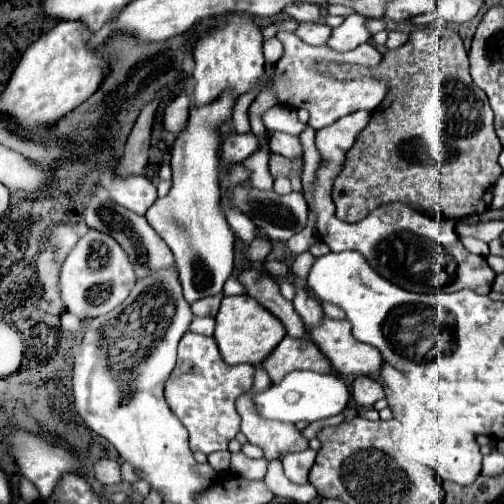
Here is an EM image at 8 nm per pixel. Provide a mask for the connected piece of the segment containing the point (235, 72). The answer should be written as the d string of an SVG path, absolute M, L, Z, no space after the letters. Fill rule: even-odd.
M226 15L226 23L214 27L204 35L194 47L194 107L204 107L214 103L224 91L230 91L234 101L258 87L264 75L264 53L262 53L262 31L246 15Z

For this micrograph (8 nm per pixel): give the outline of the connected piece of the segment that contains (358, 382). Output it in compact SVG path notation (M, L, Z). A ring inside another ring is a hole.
M360 375L352 383L352 397L360 407L372 407L378 399L384 397L384 389L380 381Z

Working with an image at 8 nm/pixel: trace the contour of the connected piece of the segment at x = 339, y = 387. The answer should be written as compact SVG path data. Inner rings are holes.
M292 371L280 383L274 383L268 389L264 389L252 397L256 411L264 419L284 421L284 423L298 423L298 421L312 423L318 419L338 415L346 409L348 401L350 401L350 391L340 377L320 375L320 373L312 373L312 371Z

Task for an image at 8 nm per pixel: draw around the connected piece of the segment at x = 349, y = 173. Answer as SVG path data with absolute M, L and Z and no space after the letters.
M434 27L426 33L428 29L416 29L408 35L408 41L396 49L396 51L386 51L382 65L376 69L360 69L354 65L318 65L318 69L326 71L328 75L334 75L338 79L350 79L350 77L364 77L364 75L384 75L388 77L388 95L384 97L384 101L380 103L380 107L376 107L372 111L372 121L368 123L368 129L364 129L364 133L360 133L360 137L356 139L356 145L352 145L352 149L346 153L346 161L342 171L336 175L334 185L332 185L332 201L336 205L336 217L346 221L346 223L358 223L362 221L372 209L386 205L386 203L404 203L406 207L410 207L412 211L418 211L422 215L430 215L434 219L438 219L440 215L444 215L444 219L458 219L458 217L472 217L478 213L484 213L490 209L490 201L492 201L492 187L498 179L498 175L502 175L502 169L498 165L498 155L502 151L502 145L496 137L494 131L494 113L488 105L486 93L472 81L470 71L468 71L468 55L466 49L462 45L462 39L458 37L456 31L446 29L446 27Z

